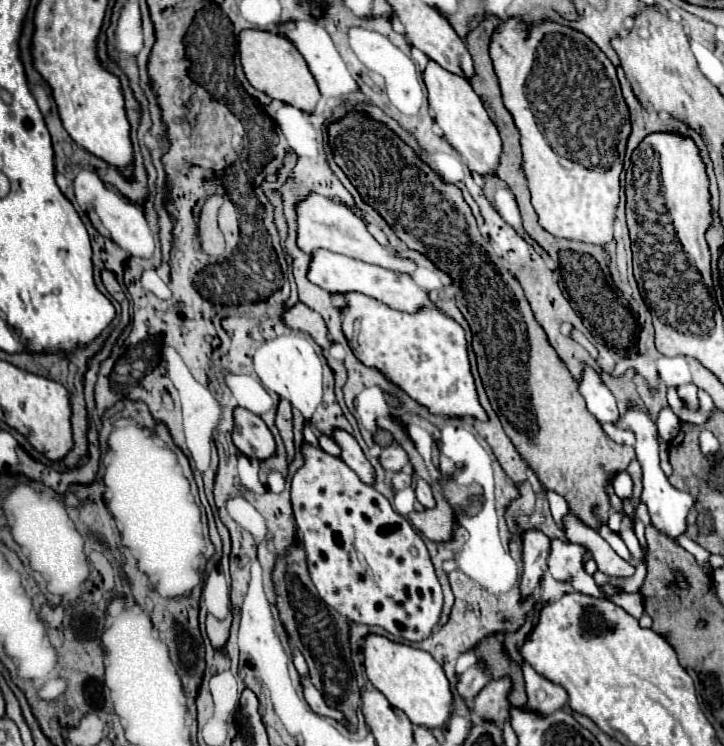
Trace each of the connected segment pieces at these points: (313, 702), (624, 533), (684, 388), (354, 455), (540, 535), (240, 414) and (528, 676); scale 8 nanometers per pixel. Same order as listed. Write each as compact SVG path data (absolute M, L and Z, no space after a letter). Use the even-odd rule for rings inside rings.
M302 680L302 690L304 690L304 698L306 698L308 706L310 706L316 714L320 714L320 716L330 716L330 718L334 718L334 720L338 720L338 722L344 722L344 718L342 718L342 714L340 714L338 710L334 710L334 708L328 708L328 706L326 706L326 702L324 702L322 694L314 688L314 684L312 684L312 682Z
M622 528L622 530L620 530L620 538L624 540L624 544L628 546L628 550L632 552L634 558L638 558L638 560L646 560L646 556L644 556L642 550L640 550L638 538L636 538L636 534L634 534L630 528Z
M690 382L690 384L682 384L678 386L678 396L692 408L692 410L698 410L698 398L696 398L696 386Z
M334 428L332 430L332 440L338 444L338 448L342 450L342 460L362 478L362 482L372 484L374 482L374 470L368 462L368 458L364 456L364 452L360 450L358 442L354 440L352 434L348 434L342 428Z
M524 530L522 532L522 548L524 548L524 576L522 576L522 594L528 596L538 588L540 578L544 576L548 564L546 558L550 554L550 538L540 530Z
M240 406L234 408L232 442L244 456L254 460L266 460L276 450L274 438L262 418Z
M524 664L524 680L526 680L526 694L528 702L526 708L540 712L540 714L552 714L554 710L560 710L564 702L568 702L568 694L560 684L550 682L542 674L538 674L530 664Z

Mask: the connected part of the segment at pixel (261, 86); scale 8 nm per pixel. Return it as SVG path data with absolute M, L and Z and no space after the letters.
M242 30L238 34L238 56L242 70L246 74L246 80L260 92L268 94L270 98L282 100L298 110L304 112L314 112L320 92L314 76L310 74L306 60L302 54L298 54L296 46L286 40L280 34L274 32L264 32L264 30Z

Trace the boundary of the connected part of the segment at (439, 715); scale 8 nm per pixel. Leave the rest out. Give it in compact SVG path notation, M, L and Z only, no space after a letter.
M368 634L364 638L362 654L364 654L366 678L372 682L374 688L378 688L386 696L386 700L394 708L402 710L412 720L412 724L426 726L426 728L446 726L450 718L452 692L442 666L438 666L438 662L434 662L430 654L412 648L408 644L392 642L386 636L378 636L378 634Z

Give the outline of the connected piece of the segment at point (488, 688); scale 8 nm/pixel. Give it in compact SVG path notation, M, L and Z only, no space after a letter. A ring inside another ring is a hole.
M500 678L500 680L490 680L480 694L474 698L474 712L478 718L486 722L494 722L496 726L502 726L508 720L508 690L512 682L510 678Z

